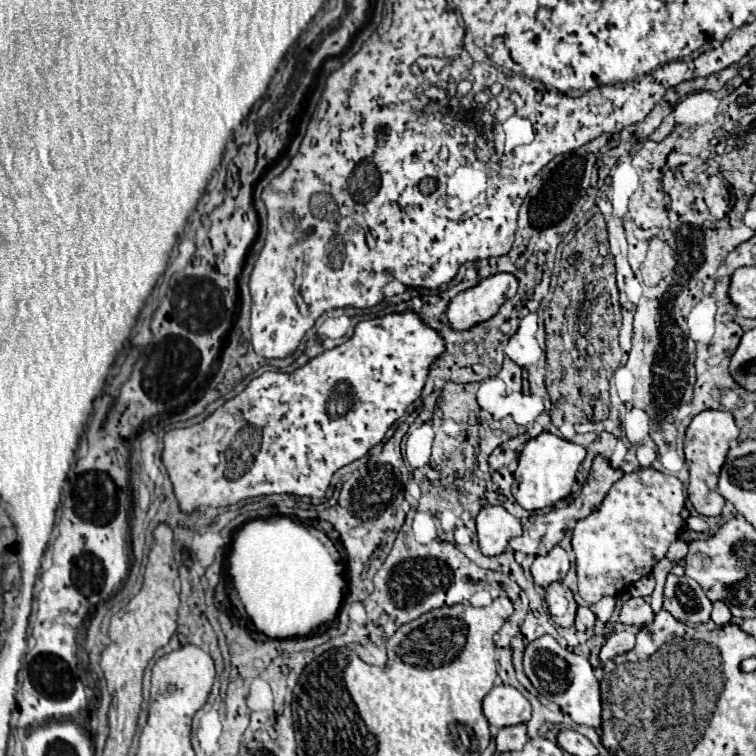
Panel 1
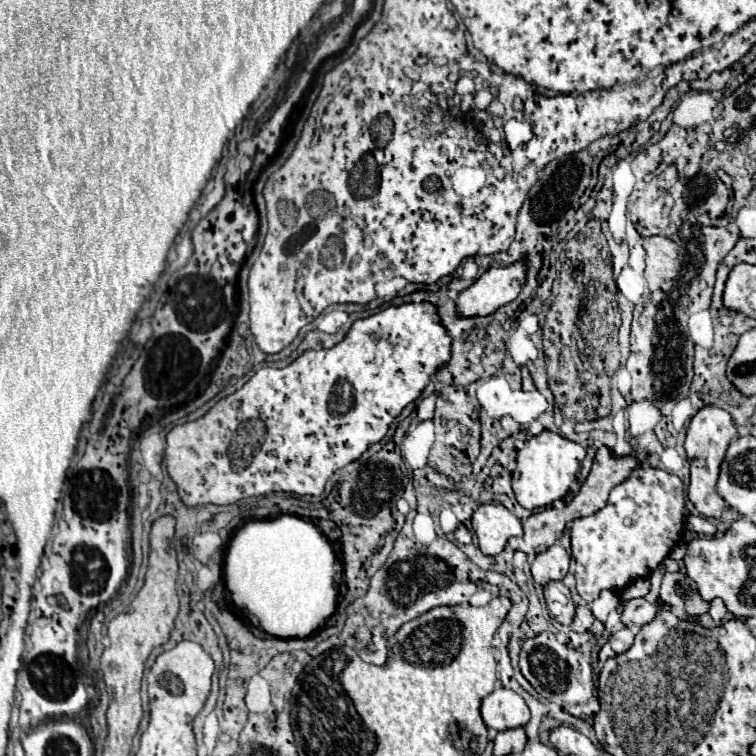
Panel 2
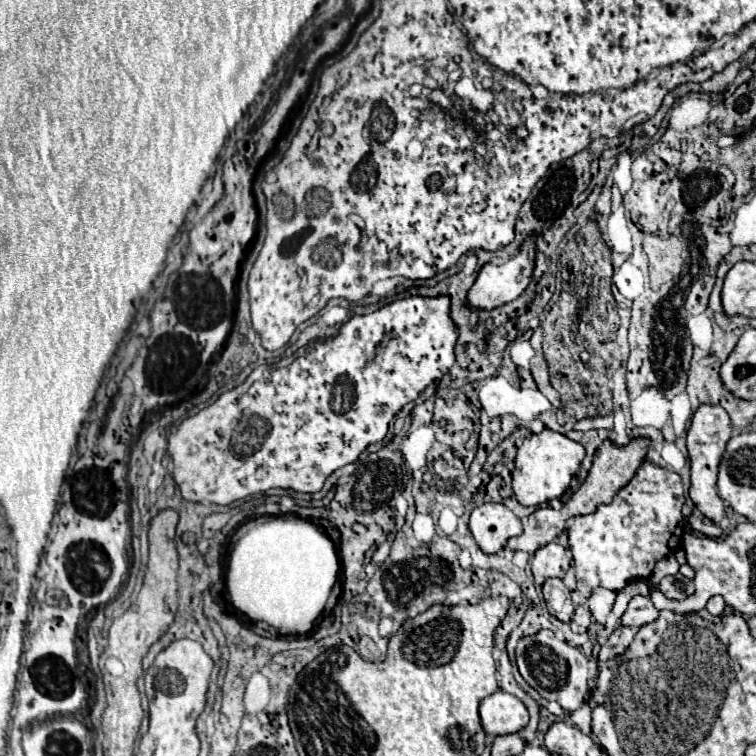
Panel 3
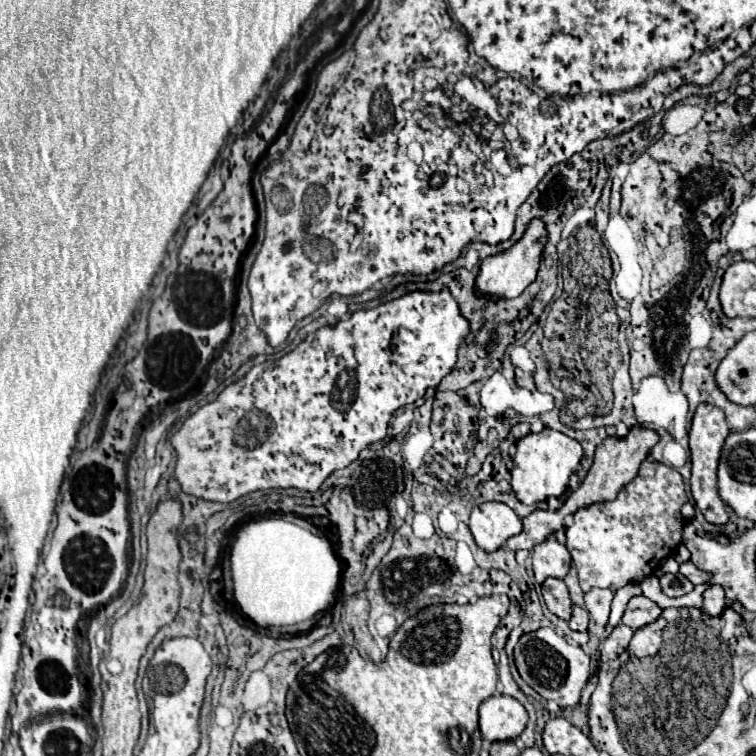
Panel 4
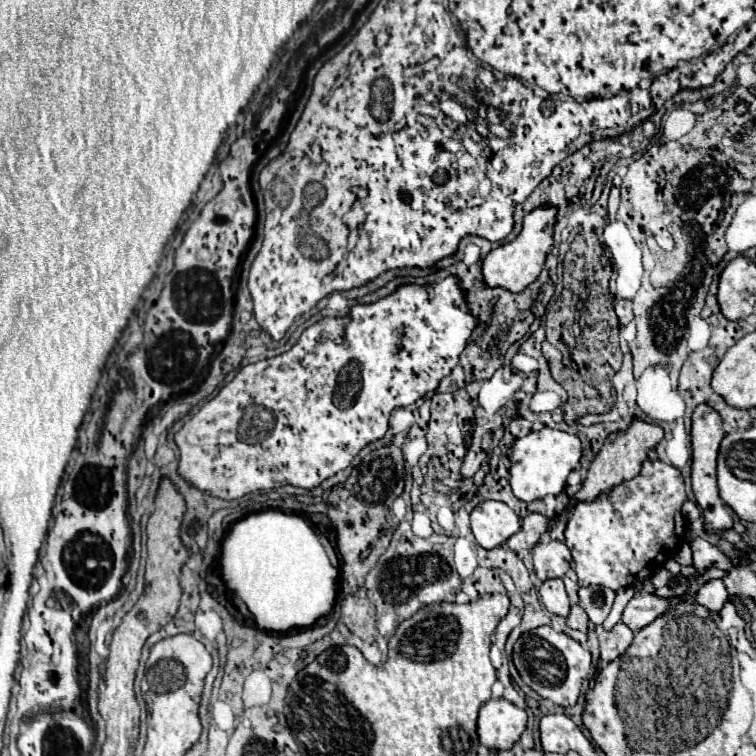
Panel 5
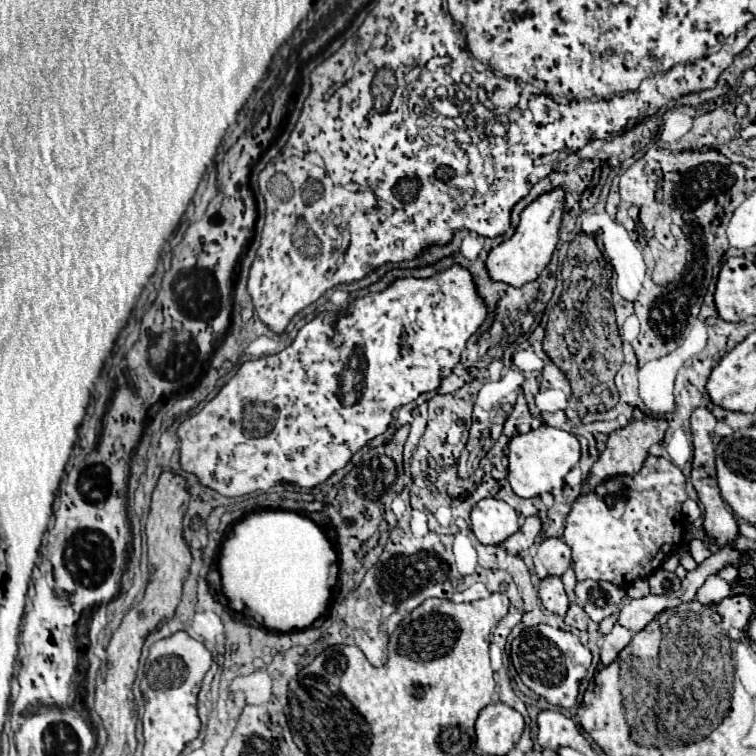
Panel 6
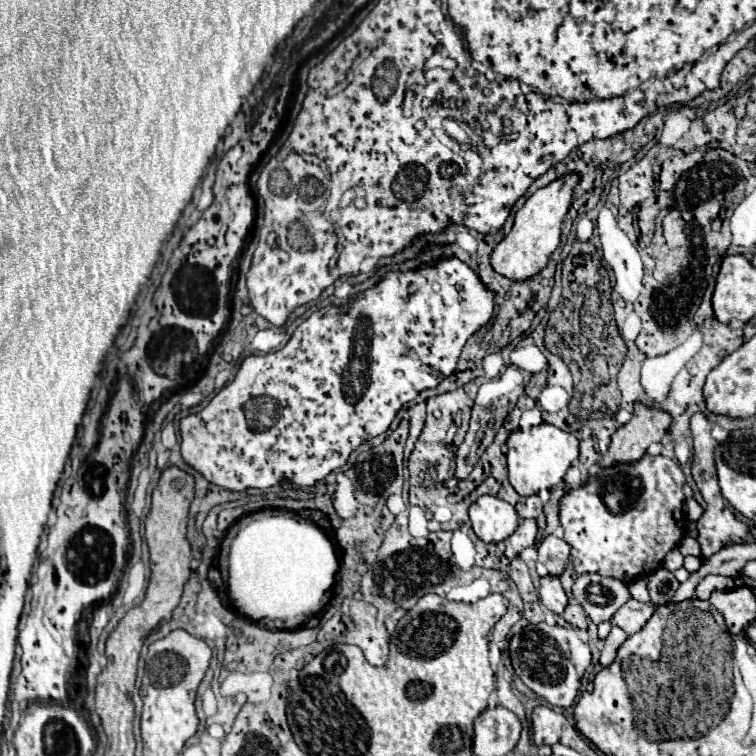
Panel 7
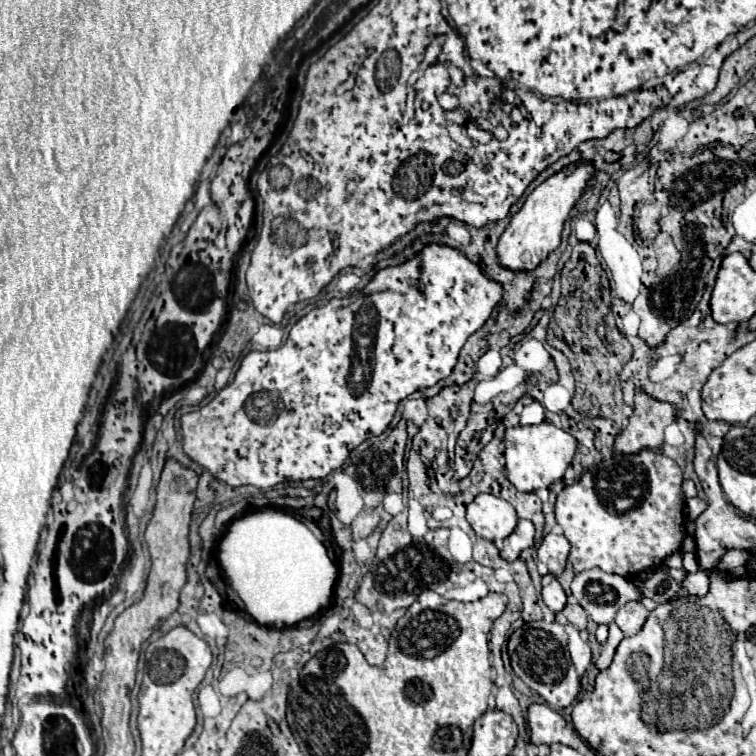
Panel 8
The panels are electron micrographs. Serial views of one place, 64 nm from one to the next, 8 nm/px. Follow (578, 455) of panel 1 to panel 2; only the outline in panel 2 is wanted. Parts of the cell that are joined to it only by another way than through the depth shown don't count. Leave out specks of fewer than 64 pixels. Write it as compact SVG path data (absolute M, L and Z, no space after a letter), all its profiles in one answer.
M544 430L538 436L530 436L524 442L524 448L518 450L516 470L512 472L512 488L520 506L528 510L536 510L536 508L552 504L554 500L564 498L572 482L576 480L576 472L580 470L584 456L586 456L586 450L580 444L556 432Z

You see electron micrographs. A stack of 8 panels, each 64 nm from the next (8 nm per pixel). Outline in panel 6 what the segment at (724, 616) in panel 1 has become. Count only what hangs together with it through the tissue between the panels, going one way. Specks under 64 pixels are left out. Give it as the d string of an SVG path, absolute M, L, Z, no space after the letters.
M708 576L706 582L696 592L696 600L702 604L720 602L726 596L732 596L732 584L722 580L720 576Z

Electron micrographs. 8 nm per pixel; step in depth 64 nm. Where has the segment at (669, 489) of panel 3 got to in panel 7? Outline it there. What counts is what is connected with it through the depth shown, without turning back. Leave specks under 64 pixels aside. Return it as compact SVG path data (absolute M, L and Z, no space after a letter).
M644 454L636 464L614 464L600 468L596 476L584 482L580 488L568 490L560 498L560 524L564 528L564 540L572 546L572 564L576 574L598 572L600 576L612 576L630 584L638 576L646 576L662 566L664 556L674 550L684 538L684 486L686 478L680 466L666 456Z

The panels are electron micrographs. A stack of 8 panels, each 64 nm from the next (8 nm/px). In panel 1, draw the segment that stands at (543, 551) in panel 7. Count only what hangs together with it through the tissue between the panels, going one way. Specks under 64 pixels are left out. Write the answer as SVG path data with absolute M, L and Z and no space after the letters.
M556 544L546 556L536 556L532 564L532 578L538 586L546 588L548 584L562 580L570 568L570 558L562 546Z

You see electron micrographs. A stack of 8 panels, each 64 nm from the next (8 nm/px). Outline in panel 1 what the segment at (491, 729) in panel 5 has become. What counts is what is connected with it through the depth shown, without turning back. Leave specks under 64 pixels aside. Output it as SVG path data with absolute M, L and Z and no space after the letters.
M500 684L490 690L482 704L486 720L496 726L516 726L530 720L530 704L528 700L512 686Z

